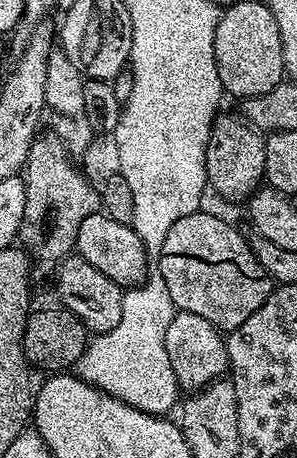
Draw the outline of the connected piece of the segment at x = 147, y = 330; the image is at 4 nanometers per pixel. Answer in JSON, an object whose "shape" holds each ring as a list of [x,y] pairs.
{"shape":[[[159,274],[146,275],[141,283],[133,285],[122,295],[119,323],[111,326],[111,330],[94,335],[85,345],[75,365],[75,374],[91,386],[127,402],[127,406],[135,410],[143,410],[152,416],[165,416],[173,407],[174,411],[179,404],[179,389],[175,370],[171,370],[171,358],[167,358],[167,326],[171,326],[174,311],[171,294],[167,294],[167,282],[163,282]]]}

